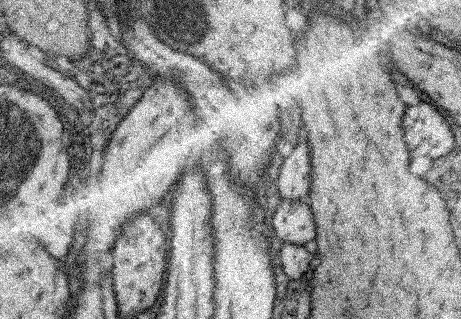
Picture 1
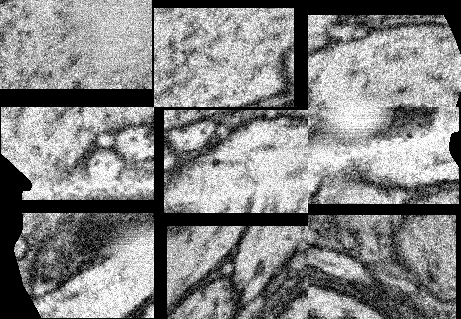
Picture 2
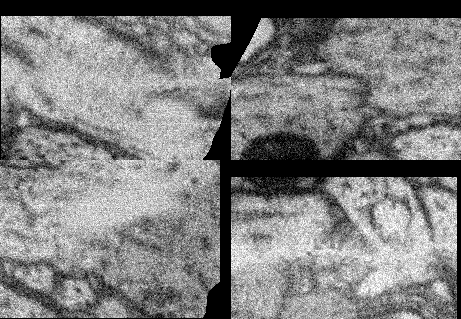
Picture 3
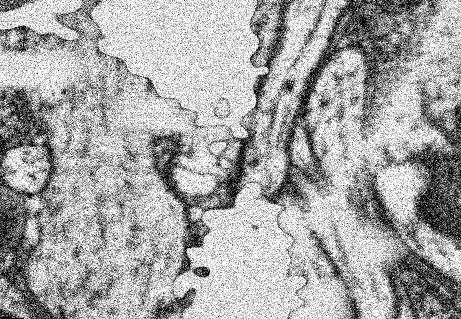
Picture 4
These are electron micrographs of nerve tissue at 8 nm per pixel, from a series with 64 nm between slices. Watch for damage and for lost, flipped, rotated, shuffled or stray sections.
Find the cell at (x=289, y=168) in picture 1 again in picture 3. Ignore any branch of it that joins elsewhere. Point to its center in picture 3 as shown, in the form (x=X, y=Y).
(x=35, y=278)

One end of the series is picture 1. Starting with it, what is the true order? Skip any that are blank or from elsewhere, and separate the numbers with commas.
1, 2, 3, 4

